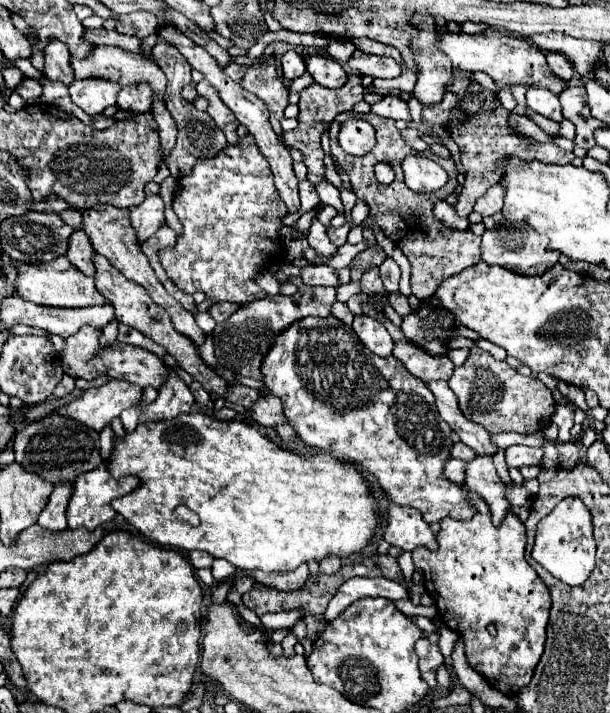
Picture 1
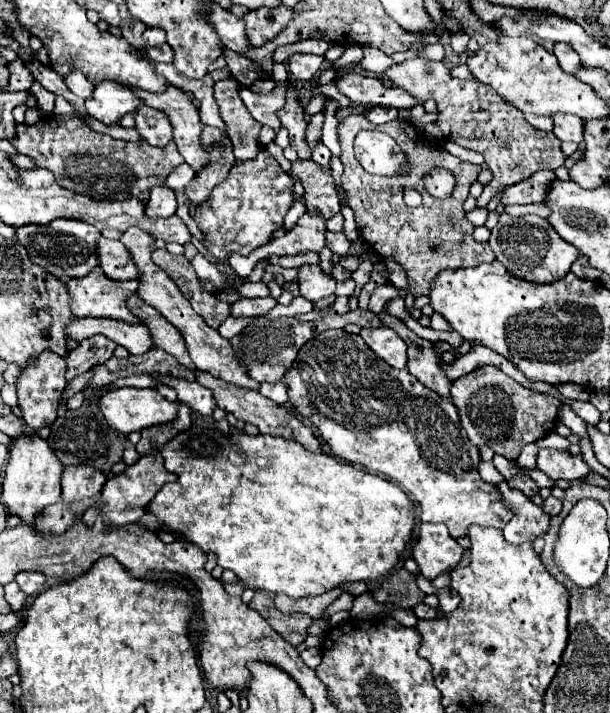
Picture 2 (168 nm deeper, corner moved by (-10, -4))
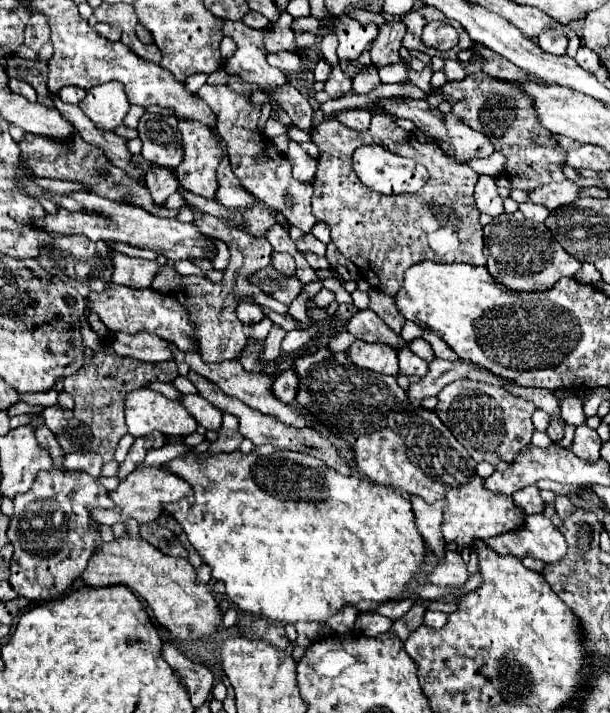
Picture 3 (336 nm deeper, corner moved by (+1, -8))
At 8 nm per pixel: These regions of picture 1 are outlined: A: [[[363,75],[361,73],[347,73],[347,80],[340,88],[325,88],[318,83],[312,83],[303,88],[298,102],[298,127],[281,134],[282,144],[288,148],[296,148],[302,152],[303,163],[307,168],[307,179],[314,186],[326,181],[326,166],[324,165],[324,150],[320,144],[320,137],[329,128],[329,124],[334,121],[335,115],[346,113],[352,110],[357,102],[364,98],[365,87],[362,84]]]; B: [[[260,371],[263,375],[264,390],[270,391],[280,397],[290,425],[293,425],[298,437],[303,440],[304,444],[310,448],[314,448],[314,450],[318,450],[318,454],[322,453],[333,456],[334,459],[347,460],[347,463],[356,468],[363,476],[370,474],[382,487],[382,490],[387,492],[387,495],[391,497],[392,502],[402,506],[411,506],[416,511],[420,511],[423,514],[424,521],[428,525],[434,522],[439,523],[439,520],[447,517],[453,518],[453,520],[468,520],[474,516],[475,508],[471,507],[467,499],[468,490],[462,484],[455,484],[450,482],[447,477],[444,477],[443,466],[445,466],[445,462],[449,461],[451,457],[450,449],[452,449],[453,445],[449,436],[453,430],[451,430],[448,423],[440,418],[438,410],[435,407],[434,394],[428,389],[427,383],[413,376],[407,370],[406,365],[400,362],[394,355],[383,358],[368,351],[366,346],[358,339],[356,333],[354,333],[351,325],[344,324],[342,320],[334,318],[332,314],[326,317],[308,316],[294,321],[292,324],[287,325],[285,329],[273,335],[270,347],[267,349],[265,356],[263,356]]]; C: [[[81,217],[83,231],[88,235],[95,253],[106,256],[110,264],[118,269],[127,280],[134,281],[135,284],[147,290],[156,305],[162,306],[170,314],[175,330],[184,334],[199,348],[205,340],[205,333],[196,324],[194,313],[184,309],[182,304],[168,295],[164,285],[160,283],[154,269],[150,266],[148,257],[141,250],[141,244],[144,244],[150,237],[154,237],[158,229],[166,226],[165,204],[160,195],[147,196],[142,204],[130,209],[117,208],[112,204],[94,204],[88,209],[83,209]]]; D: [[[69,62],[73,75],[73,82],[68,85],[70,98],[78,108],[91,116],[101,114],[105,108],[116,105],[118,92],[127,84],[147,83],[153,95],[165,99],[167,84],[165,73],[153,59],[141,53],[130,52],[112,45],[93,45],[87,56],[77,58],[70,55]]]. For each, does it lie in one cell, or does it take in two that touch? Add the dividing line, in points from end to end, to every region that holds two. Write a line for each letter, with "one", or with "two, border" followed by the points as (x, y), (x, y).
A: one
B: one
C: two, border (130, 209), (131, 228), (136, 242), (140, 245)
D: two, border (73, 79), (101, 77), (115, 81), (121, 86)

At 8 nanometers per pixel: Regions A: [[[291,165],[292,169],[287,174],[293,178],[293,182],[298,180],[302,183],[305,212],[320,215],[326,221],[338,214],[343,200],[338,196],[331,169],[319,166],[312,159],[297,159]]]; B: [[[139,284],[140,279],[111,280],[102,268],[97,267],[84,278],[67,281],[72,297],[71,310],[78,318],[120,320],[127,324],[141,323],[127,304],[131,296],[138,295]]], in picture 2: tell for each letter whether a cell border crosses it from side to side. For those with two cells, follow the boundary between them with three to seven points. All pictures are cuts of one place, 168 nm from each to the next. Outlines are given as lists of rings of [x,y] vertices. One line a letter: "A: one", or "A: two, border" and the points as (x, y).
A: one
B: one

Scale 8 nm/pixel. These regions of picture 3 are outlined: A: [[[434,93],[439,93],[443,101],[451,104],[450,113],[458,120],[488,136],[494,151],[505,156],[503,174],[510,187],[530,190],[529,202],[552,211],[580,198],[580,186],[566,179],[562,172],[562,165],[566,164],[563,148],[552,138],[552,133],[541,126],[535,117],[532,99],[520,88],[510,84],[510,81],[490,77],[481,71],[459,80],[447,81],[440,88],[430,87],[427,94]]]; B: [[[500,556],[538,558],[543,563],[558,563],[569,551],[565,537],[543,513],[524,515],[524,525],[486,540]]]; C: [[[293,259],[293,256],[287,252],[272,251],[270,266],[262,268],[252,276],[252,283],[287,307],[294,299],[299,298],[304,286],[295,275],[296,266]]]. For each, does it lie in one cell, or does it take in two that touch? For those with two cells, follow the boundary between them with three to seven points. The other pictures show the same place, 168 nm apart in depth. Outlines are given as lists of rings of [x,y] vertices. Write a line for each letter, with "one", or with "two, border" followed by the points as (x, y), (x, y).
A: two, border (565, 179), (550, 181), (530, 191)
B: one
C: two, border (270, 265), (285, 275), (290, 273), (294, 275)

